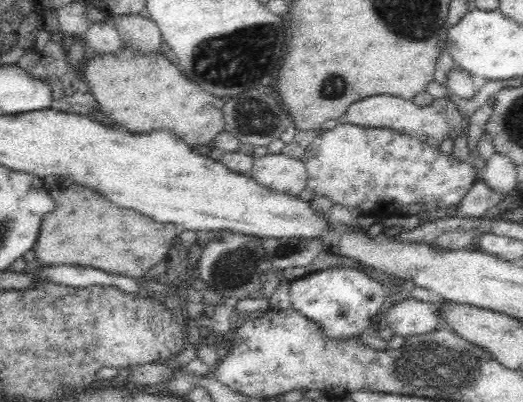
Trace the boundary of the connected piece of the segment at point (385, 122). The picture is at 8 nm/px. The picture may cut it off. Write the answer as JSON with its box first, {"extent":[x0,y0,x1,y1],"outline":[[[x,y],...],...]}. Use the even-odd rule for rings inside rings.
{"extent":[345,95,467,145],"outline":[[[372,95],[351,103],[345,111],[346,121],[351,125],[387,128],[402,134],[412,135],[430,145],[439,145],[444,137],[456,138],[467,127],[460,111],[450,99],[436,99],[430,107],[418,107],[412,100],[392,95]]]}

